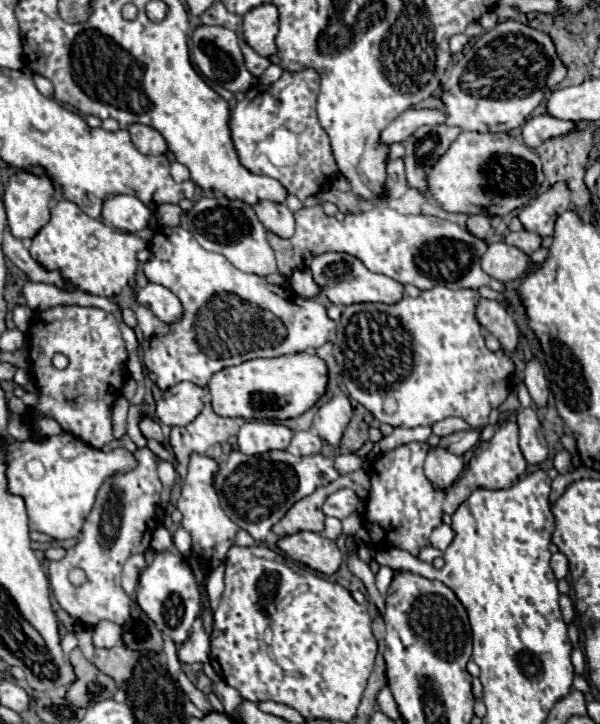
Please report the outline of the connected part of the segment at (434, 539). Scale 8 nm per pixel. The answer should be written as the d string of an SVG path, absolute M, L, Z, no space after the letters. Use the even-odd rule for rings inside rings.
M441 524L439 528L433 530L433 534L431 534L431 544L433 544L435 548L439 548L439 550L445 550L445 548L451 544L453 538L455 538L455 532L451 532L451 526L449 526L449 524Z

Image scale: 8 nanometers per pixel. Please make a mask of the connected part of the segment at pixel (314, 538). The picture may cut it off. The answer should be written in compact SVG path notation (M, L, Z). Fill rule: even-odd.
M297 532L293 536L285 536L277 542L277 546L293 560L299 560L327 576L335 574L343 564L343 552L337 548L337 544L315 532Z

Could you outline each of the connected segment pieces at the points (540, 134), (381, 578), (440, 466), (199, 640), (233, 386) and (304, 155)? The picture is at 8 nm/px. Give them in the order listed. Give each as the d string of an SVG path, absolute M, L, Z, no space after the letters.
M547 114L531 116L523 124L523 142L529 148L537 148L543 140L553 138L553 136L561 136L561 134L573 130L573 126L575 126L575 122L557 120L557 118L551 118Z
M383 566L383 568L377 572L377 576L375 576L375 586L377 586L377 590L379 590L379 594L381 594L383 598L387 596L387 590L389 590L391 580L393 580L393 570L387 568L387 566Z
M441 446L431 448L431 452L427 454L427 460L425 460L425 476L437 488L445 488L445 486L453 484L463 468L465 468L463 456L455 456Z
M201 618L193 624L193 634L177 648L177 656L185 664L207 662L209 660L209 634L205 634Z
M291 354L291 356L277 356L277 358L255 358L247 360L239 366L223 368L221 372L215 372L209 380L209 392L211 392L211 404L215 414L219 416L239 416L245 420L287 420L303 414L309 410L325 392L327 386L327 368L321 358L315 354Z
M309 68L297 74L283 72L281 80L277 80L275 84L271 86L257 84L251 90L247 90L245 98L231 112L231 120L229 120L231 140L237 150L239 162L253 174L265 174L279 180L299 200L305 200L307 196L313 196L319 190L329 188L327 184L331 182L333 174L337 174L339 170L331 152L331 140L317 120L317 112L315 112L317 94L319 94L319 74L315 70Z

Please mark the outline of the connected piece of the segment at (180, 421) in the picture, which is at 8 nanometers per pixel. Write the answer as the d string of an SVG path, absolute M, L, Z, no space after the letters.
M191 382L175 384L163 392L163 398L155 404L155 418L165 426L187 426L203 408L203 392L203 388Z

